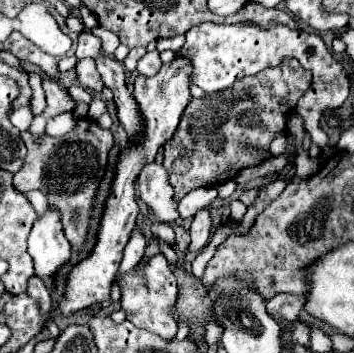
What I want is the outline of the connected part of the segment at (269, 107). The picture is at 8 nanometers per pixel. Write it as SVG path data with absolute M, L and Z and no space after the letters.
M283 59L275 67L243 77L229 89L209 93L201 99L191 97L175 135L163 147L163 165L175 189L173 199L181 201L193 189L237 179L241 169L263 163L269 155L269 143L287 129L287 113L309 87L311 73L297 59Z

